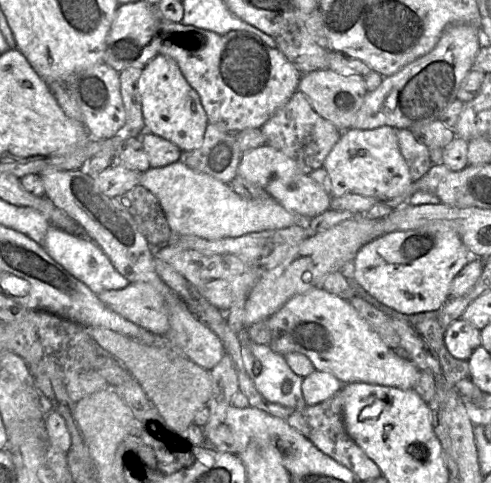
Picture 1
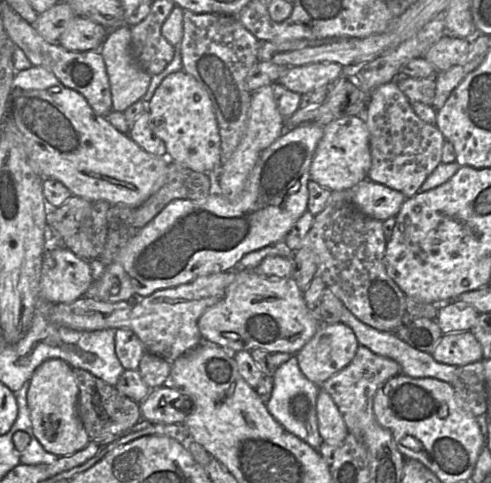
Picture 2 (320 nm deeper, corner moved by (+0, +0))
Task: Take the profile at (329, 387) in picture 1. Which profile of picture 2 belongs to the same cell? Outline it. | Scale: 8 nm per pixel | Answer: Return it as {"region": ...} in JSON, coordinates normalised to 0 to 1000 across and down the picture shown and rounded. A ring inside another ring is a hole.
{"region":[[[650,805],[646,832],[646,874],[650,899],[658,915],[688,921],[709,899],[709,888],[686,839],[674,820]]]}

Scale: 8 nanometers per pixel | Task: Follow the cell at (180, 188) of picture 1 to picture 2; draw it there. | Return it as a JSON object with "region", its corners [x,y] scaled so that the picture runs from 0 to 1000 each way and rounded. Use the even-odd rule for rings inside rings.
{"region":[[[743,371],[719,389],[719,422],[745,447],[784,458],[815,437],[827,408],[813,395]]]}

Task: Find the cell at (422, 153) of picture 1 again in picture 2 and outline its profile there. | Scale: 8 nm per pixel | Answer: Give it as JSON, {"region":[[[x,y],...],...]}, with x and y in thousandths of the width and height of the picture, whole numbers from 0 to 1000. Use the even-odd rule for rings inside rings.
{"region":[[[807,166],[760,186],[741,232],[741,248],[754,277],[758,327],[747,371],[817,398],[827,412],[843,406],[898,337],[906,292],[902,277],[888,259],[868,255],[849,240]]]}

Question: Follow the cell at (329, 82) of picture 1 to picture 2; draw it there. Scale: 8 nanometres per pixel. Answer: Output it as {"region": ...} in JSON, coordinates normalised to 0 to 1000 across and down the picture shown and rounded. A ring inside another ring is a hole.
{"region":[[[682,128],[589,139],[566,172],[595,190],[617,197],[646,180],[676,176],[697,149],[699,139]]]}

